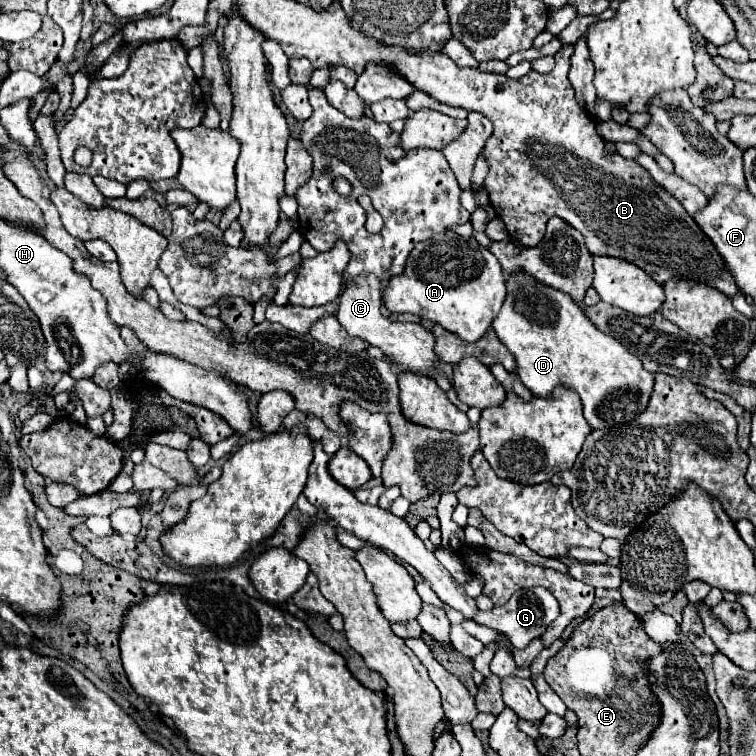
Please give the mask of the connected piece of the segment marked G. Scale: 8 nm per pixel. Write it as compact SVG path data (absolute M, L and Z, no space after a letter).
M533 587L533 589L521 589L517 591L505 605L493 607L491 611L477 611L473 615L473 621L479 625L485 625L489 629L495 629L497 633L503 633L509 637L511 645L517 649L523 649L531 639L537 639L545 633L547 625L555 621L559 615L559 603L557 599L543 587Z

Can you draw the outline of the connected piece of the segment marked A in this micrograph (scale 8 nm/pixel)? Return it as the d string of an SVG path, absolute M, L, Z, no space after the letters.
M453 231L417 243L405 263L405 271L391 277L383 289L383 305L391 313L415 313L425 321L439 323L465 341L483 337L497 317L503 299L505 275L497 257L473 237L461 237Z

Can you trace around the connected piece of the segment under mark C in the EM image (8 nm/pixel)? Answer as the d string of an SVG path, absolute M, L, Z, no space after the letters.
M367 273L365 277L355 277L353 281L345 281L341 297L339 297L339 307L335 313L337 321L345 327L345 331L349 335L361 337L361 339L369 341L371 345L383 349L387 353L387 357L397 361L399 365L403 365L403 369L433 377L437 381L437 385L447 393L451 389L451 383L433 365L433 361L437 361L433 333L417 323L395 323L395 321L383 317L381 289L383 289L383 283L377 277L373 277L373 273Z

